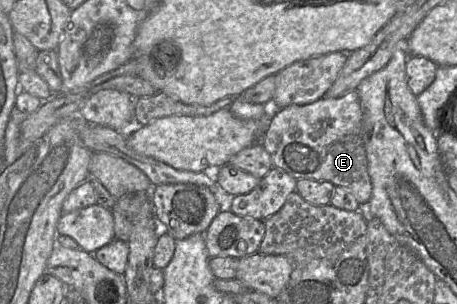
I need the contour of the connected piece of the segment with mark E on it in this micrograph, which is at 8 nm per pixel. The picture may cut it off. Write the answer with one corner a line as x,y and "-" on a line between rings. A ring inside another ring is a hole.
356,89
338,98
322,97
309,104
276,110
261,144
272,158
272,167
284,170
296,180
330,181
349,189
360,207
369,202
372,183
364,143
363,109

